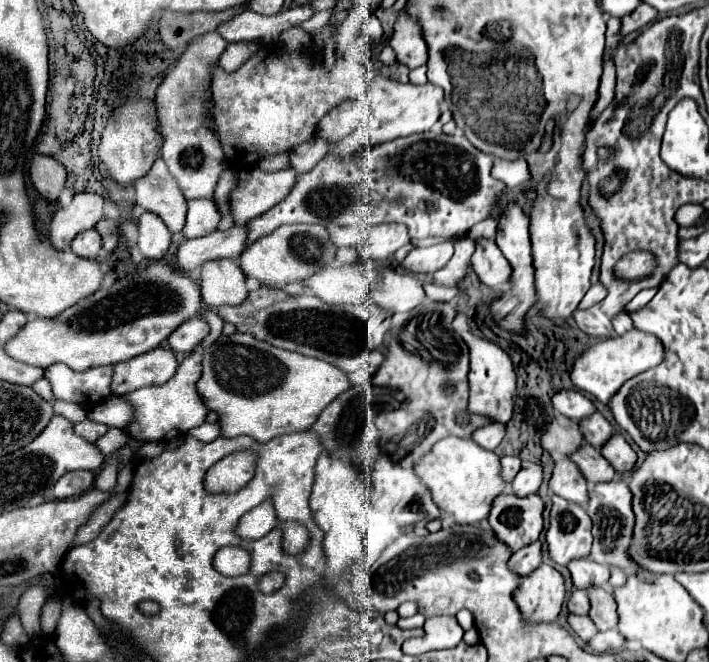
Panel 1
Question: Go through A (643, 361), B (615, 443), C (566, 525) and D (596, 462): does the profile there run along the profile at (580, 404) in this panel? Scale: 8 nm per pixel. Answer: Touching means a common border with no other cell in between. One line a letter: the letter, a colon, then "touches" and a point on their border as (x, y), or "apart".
A: touches (584, 393)
B: apart
C: apart
D: apart

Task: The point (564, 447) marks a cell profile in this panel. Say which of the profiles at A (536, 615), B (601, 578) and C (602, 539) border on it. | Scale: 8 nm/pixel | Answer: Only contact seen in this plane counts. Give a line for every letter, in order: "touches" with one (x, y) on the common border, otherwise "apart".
A: apart
B: apart
C: apart

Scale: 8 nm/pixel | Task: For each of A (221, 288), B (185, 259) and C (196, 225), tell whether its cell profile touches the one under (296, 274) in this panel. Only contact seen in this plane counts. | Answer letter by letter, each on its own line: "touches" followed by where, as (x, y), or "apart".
A: touches (241, 269)
B: touches (242, 251)
C: apart

